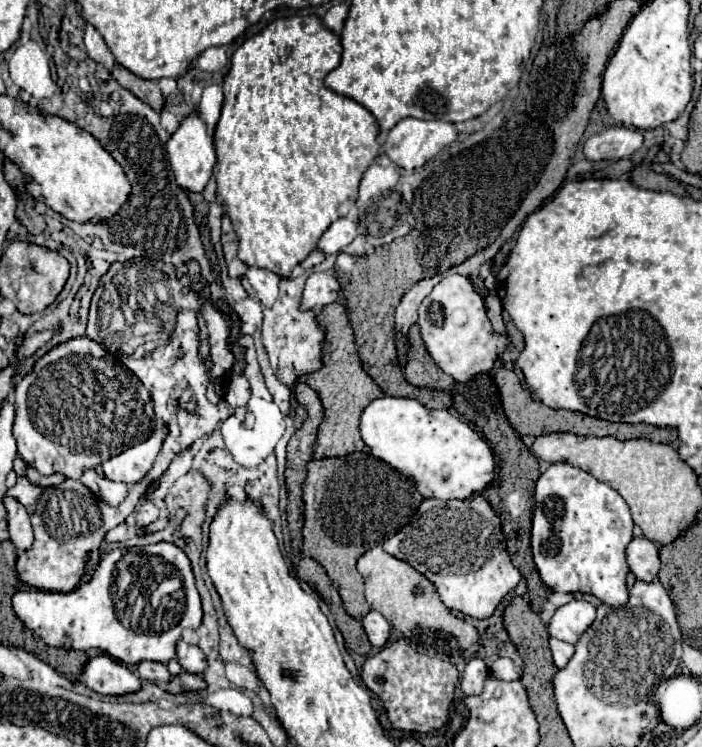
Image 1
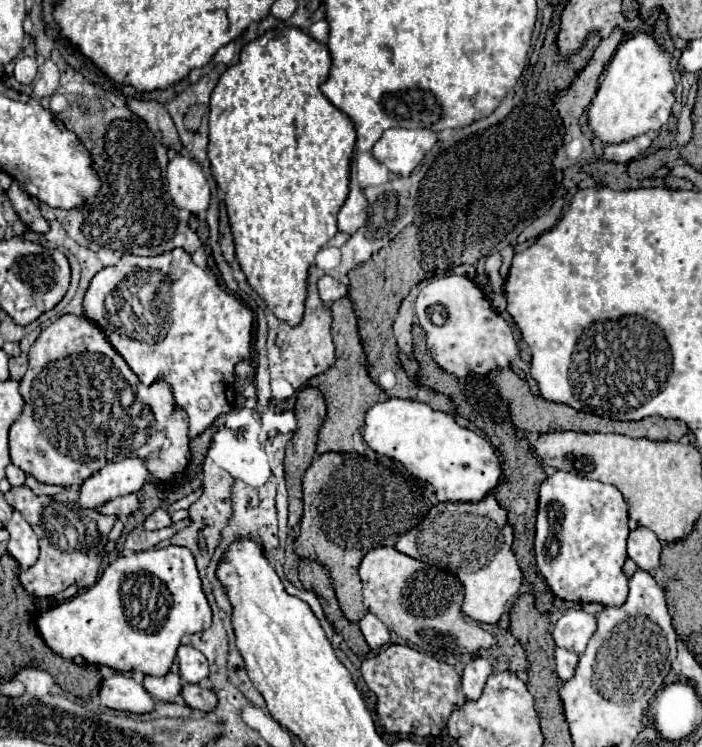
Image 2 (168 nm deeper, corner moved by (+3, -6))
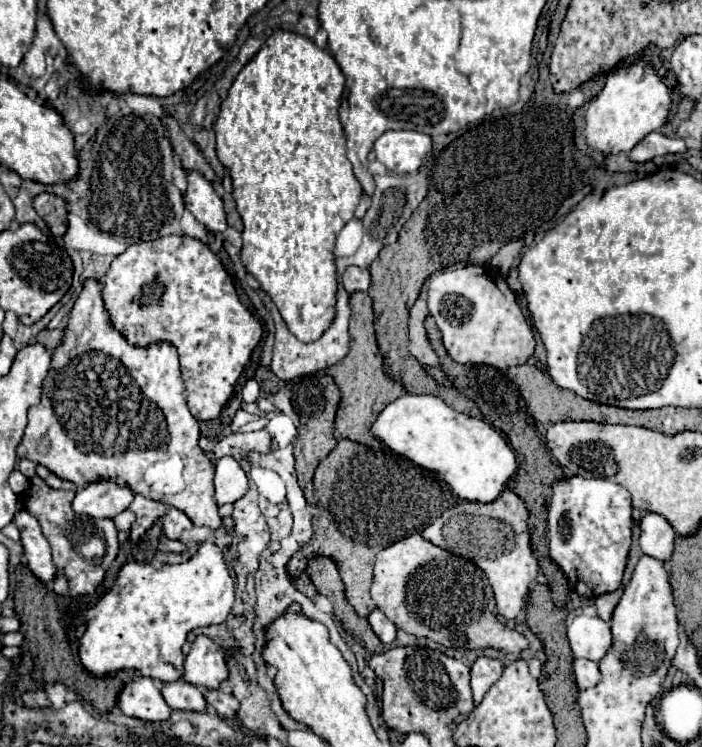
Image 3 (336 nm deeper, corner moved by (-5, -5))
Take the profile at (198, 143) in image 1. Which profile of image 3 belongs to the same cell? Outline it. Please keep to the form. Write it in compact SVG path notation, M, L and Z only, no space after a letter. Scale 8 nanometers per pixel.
M198 171L188 173L184 205L208 231L222 233L226 229L226 213L222 207L222 199Z

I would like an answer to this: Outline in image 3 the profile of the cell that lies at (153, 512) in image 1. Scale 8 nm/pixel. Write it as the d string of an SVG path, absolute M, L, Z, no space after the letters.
M174 507L162 519L162 531L166 533L168 539L180 539L182 531L186 531L190 527L192 527L192 521L180 509L174 509Z

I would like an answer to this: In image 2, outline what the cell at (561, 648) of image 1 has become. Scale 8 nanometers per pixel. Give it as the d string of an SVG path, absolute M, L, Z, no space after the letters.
M556 648L556 672L560 676L560 680L570 680L574 674L574 668L578 664L578 654L576 652L568 652L564 648Z

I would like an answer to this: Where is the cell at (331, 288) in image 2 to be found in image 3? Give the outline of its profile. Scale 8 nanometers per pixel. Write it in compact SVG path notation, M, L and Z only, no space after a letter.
M348 267L342 275L342 283L348 293L354 291L366 291L370 287L370 271L362 267Z

